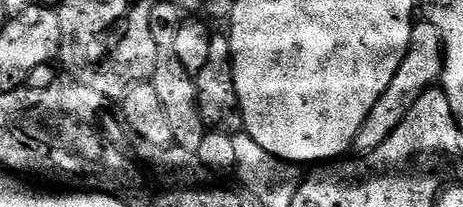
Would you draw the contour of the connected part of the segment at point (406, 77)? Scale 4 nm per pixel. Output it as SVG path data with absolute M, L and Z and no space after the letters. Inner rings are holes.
M427 22L413 23L410 44L402 58L400 69L390 78L390 84L386 86L386 90L370 110L364 125L358 130L354 143L355 151L358 150L361 152L360 154L367 154L373 148L377 148L400 125L402 118L406 118L410 106L414 106L414 102L420 94L428 91L439 81L443 70L444 43L440 38L440 32L435 26Z

